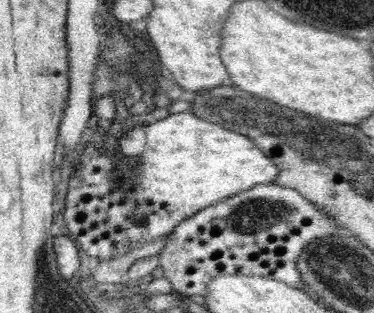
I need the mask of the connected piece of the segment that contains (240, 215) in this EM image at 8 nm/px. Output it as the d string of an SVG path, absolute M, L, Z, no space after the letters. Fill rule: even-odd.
M275 183L262 184L183 221L172 230L170 240L156 257L175 293L205 296L209 281L219 275L270 278L302 290L300 270L295 264L300 252L320 238L336 237L341 230L344 229L296 190Z

